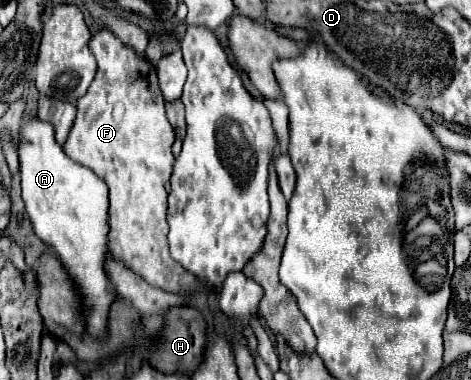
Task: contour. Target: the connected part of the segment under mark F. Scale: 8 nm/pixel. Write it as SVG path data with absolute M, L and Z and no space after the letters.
M109 29L97 31L89 43L89 49L97 59L99 69L87 93L77 101L77 109L79 109L77 119L69 133L67 143L63 145L63 151L79 165L85 165L93 173L97 173L109 187L109 251L113 253L113 257L123 261L129 269L133 269L153 287L177 295L195 289L205 291L197 283L197 277L181 269L181 265L173 261L173 257L169 255L167 221L165 221L165 213L167 213L165 181L169 181L175 161L171 153L175 133L165 117L165 99L161 97L155 67L147 59L139 57L133 49L125 47L117 37L113 37L113 33L109 33Z

